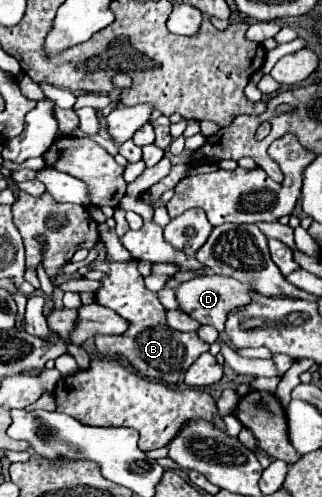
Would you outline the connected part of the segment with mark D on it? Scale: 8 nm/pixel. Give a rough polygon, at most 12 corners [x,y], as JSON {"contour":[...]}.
{"contour":[[228,276],[182,282],[182,312],[224,330],[254,288]]}

